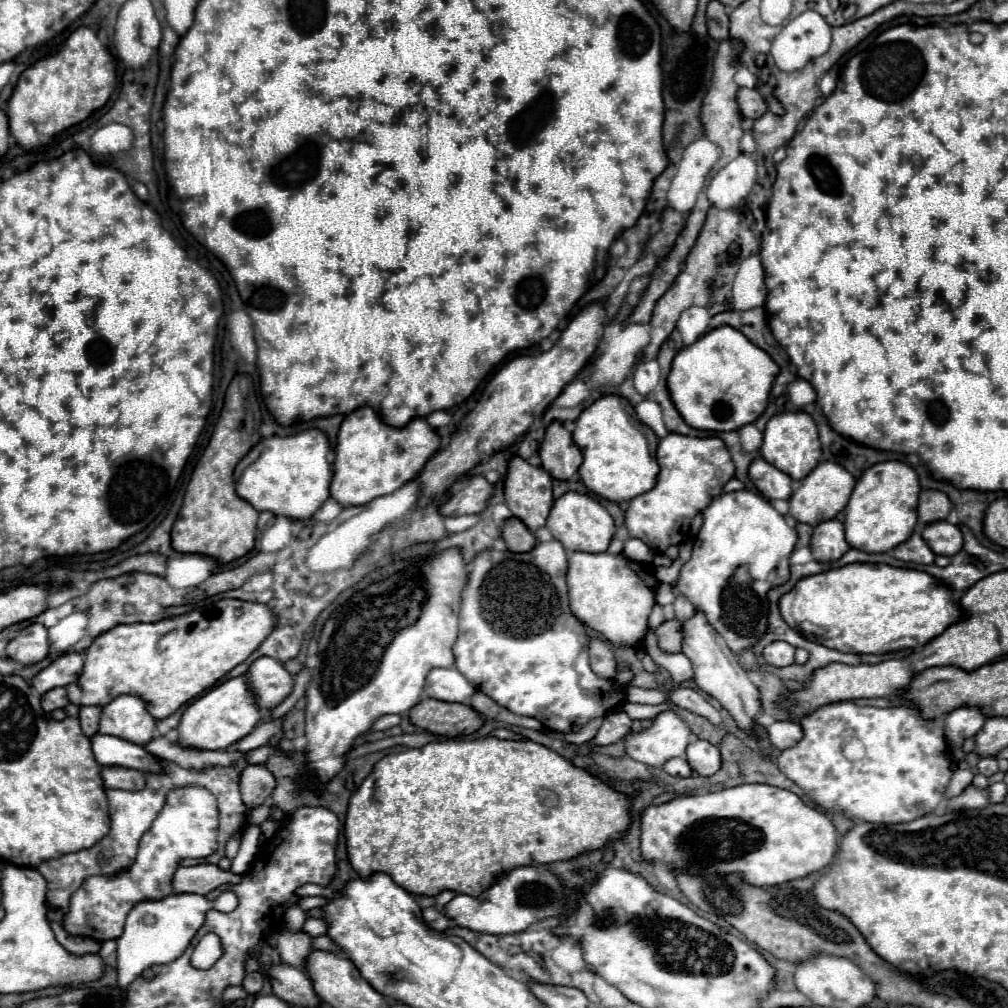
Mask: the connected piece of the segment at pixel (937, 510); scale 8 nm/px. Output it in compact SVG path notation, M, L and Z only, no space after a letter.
M940 490L920 492L920 502L918 502L918 522L920 524L946 520L950 510L952 510L952 502L944 492Z

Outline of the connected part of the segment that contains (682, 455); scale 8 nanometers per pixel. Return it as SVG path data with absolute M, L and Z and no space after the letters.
M674 432L660 440L656 458L660 464L658 484L650 492L630 500L626 510L626 528L632 538L640 538L652 550L664 552L668 546L680 544L688 538L692 518L718 498L724 484L734 478L734 464L720 438L692 438Z

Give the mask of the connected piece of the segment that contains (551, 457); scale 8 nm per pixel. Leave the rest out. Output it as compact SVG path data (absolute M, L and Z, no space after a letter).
M554 420L546 428L546 436L540 446L540 460L542 468L558 480L572 478L582 464L582 450L574 444L572 434L564 428L562 422Z

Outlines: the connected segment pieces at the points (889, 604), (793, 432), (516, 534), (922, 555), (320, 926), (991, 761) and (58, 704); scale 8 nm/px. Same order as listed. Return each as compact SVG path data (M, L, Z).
M848 564L806 576L778 600L778 606L790 628L798 628L808 620L824 630L822 636L806 634L806 638L840 652L856 654L922 648L962 618L952 590L942 580L920 570L892 568L888 564Z
M782 412L772 416L766 424L760 452L764 460L768 460L772 466L786 472L792 480L802 480L806 474L810 474L810 470L820 462L822 456L816 422L806 412Z
M510 518L504 522L502 538L510 552L526 552L526 550L532 550L536 544L536 536L518 518Z
M914 532L906 542L896 546L892 550L892 556L898 560L916 562L916 564L932 564L936 558L936 554L930 550L930 546L926 546L926 542L918 532Z
M306 918L304 926L302 926L302 932L306 932L312 938L326 934L326 930L328 930L328 924L324 920L320 920L320 918Z
M980 758L978 762L978 772L984 776L992 776L994 772L998 772L998 762L996 758Z
M54 688L54 690L48 690L46 694L42 694L42 708L44 708L44 712L52 712L56 708L64 708L66 704L68 704L66 688Z

